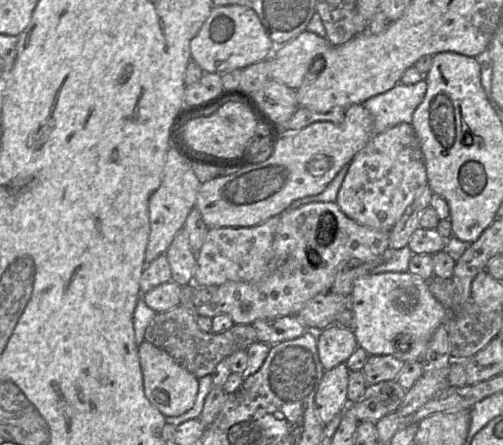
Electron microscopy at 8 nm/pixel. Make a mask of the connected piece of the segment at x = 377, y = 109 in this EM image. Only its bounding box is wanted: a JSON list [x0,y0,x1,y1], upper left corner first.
[363,79,427,135]

